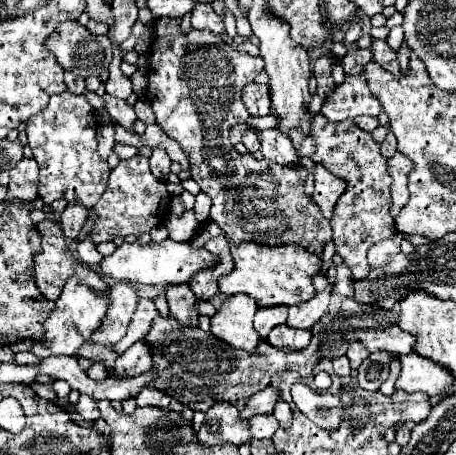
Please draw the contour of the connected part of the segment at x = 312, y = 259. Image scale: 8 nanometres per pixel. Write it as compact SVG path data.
M243 243L239 247L231 245L231 255L235 261L233 273L227 277L221 277L219 291L225 295L245 293L257 301L257 307L275 307L275 305L297 305L303 301L309 301L315 297L315 285L313 275L323 271L323 259L319 255L313 255L299 245L257 245L257 243Z

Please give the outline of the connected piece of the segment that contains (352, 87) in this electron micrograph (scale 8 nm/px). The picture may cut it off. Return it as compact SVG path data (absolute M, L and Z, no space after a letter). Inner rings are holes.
M347 77L335 91L325 99L321 113L329 121L345 121L359 115L377 117L381 111L379 99L369 91L367 79L361 77Z

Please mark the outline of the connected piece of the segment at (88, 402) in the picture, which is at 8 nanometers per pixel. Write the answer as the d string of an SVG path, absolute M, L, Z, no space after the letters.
M81 395L79 397L79 403L75 405L77 413L83 417L83 419L89 419L89 421L97 421L99 419L99 409L97 409L97 401L87 397L87 395Z

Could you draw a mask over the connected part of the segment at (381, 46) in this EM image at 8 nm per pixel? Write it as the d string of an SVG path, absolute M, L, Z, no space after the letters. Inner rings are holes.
M373 41L371 51L373 51L375 63L379 63L383 69L387 69L387 71L391 71L391 73L399 73L397 53L387 45L387 41Z

